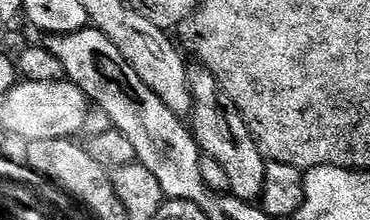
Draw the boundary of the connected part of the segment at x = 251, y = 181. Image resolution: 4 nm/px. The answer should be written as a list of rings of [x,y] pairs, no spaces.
[[[199,68],[198,71],[193,71],[190,74],[190,91],[194,96],[192,133],[203,155],[207,158],[216,159],[221,164],[224,172],[228,172],[229,193],[245,202],[251,204],[257,203],[264,192],[264,178],[266,176],[266,163],[268,159],[263,154],[261,148],[259,148],[258,141],[252,136],[252,132],[250,131],[250,127],[246,125],[244,116],[239,112],[236,104],[230,98],[227,87],[220,84],[219,78],[211,70]]]

